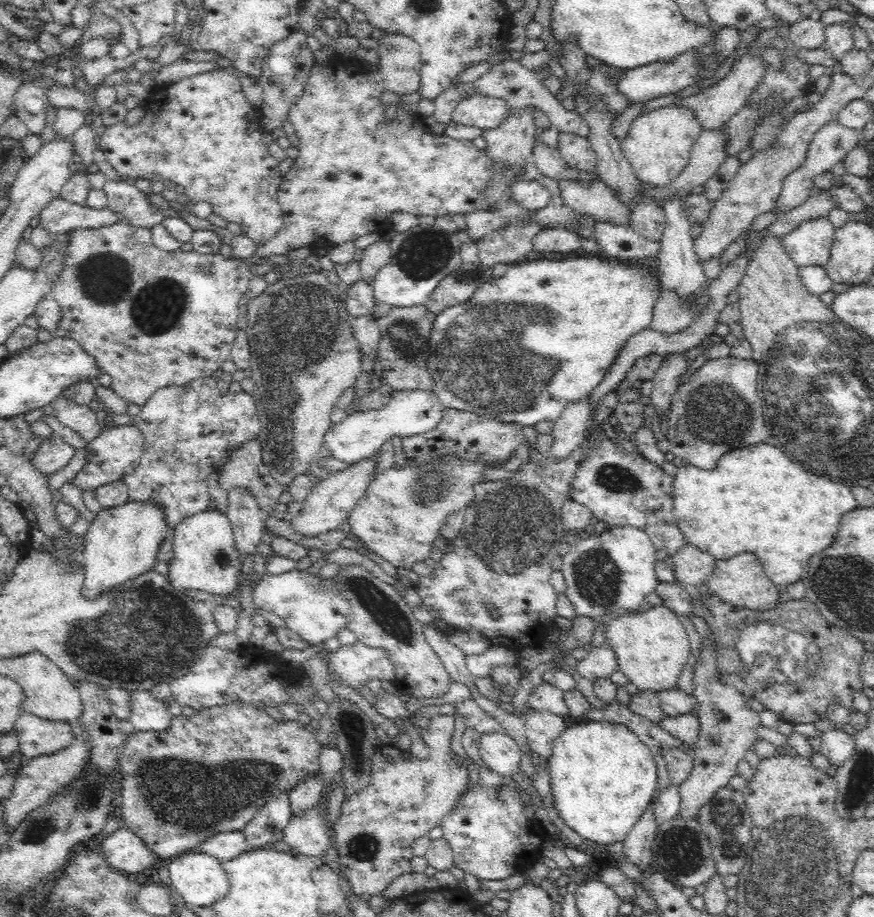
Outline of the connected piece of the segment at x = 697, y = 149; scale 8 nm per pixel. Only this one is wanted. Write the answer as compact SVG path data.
M724 127L714 130L703 130L696 142L693 144L688 164L684 167L684 170L672 180L668 182L666 186L652 186L645 182L638 182L640 188L634 195L638 195L640 199L644 197L650 197L658 207L664 208L666 202L670 199L683 199L690 195L692 188L695 186L703 185L709 178L712 178L716 174L716 170L722 166L722 163L726 158L726 149L724 149L724 142L726 142L726 133L724 133Z

